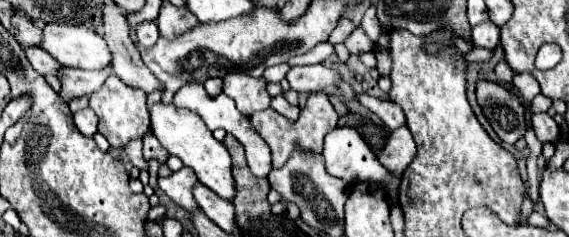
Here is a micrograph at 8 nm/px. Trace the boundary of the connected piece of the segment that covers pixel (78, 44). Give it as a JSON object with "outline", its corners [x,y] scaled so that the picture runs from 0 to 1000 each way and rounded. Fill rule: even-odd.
{"outline":[[[84,97],[70,198],[120,283],[183,291],[197,257],[183,156],[137,105]]]}

